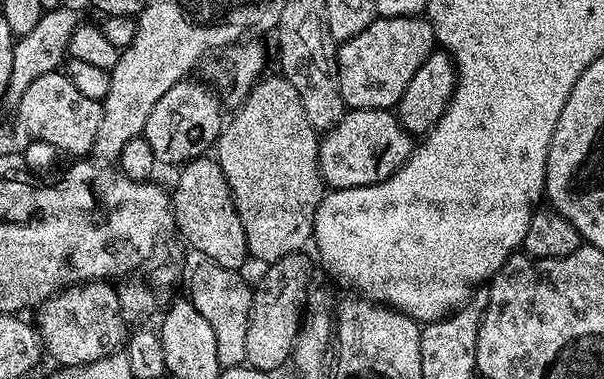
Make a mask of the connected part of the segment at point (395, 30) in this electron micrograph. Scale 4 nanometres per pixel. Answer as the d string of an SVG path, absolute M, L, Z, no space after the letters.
M375 16L374 22L368 27L364 27L364 31L360 31L360 35L338 45L338 86L343 103L350 109L393 110L404 95L412 75L416 75L416 71L420 71L424 59L428 59L435 49L434 28L425 16Z

